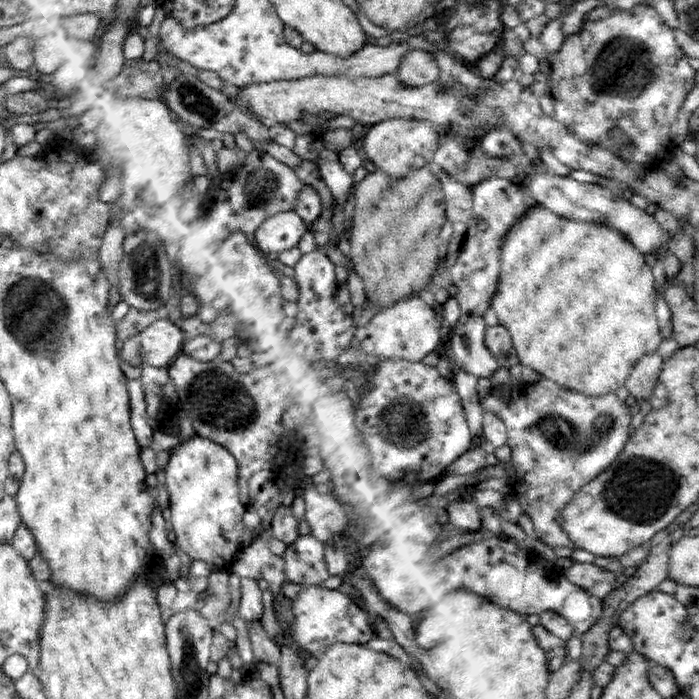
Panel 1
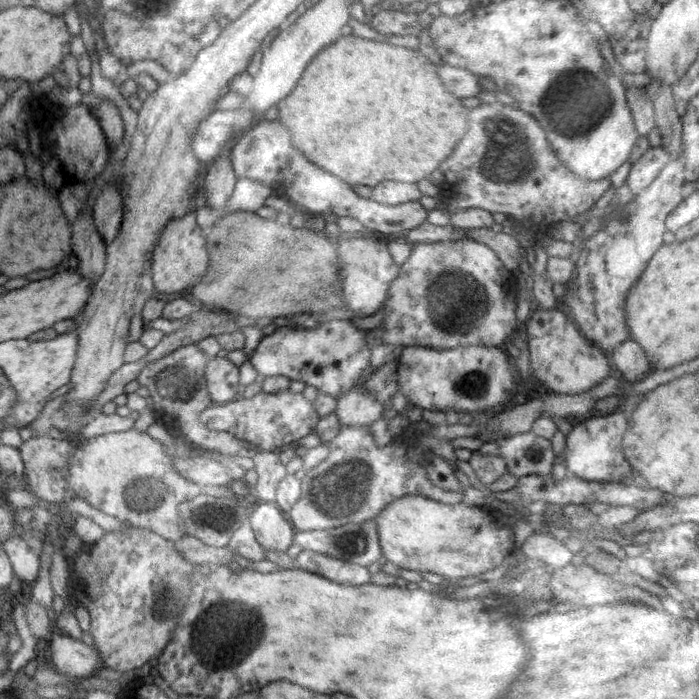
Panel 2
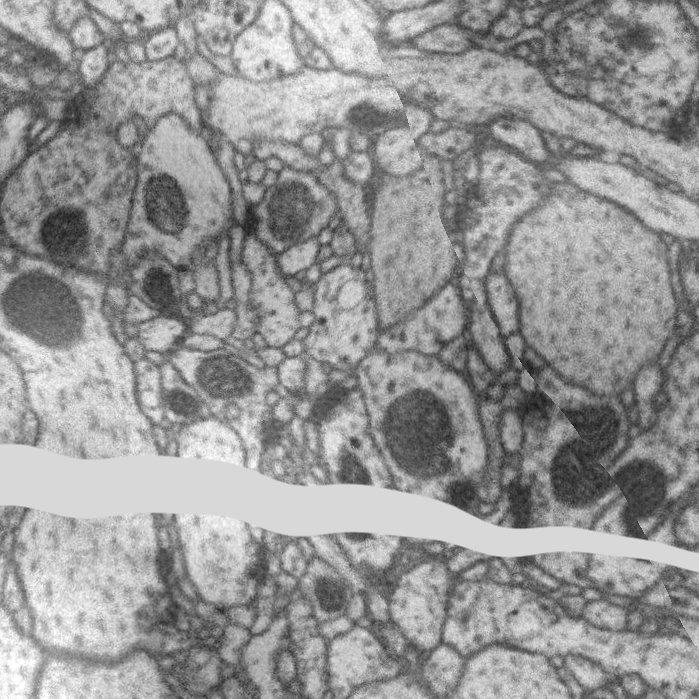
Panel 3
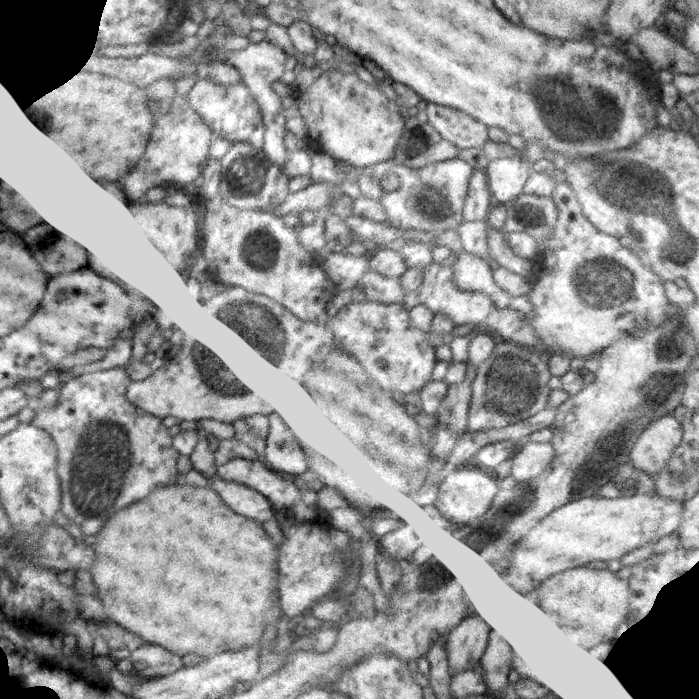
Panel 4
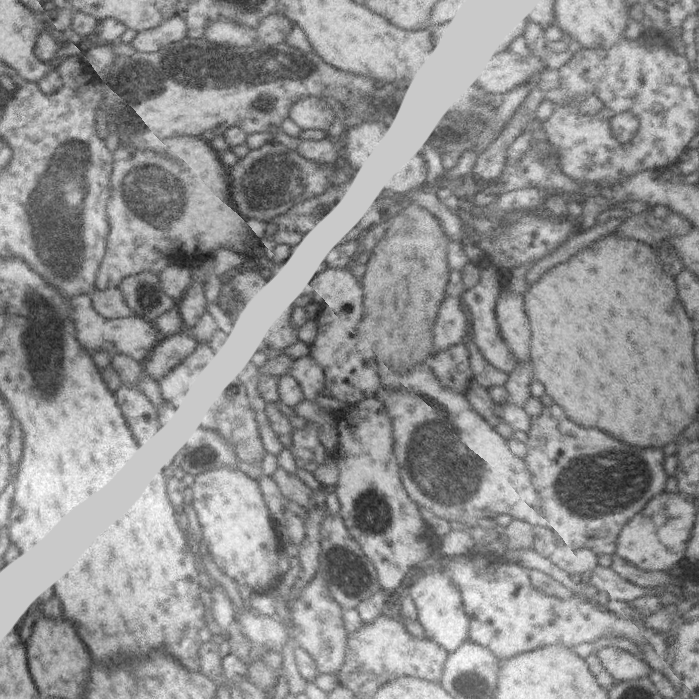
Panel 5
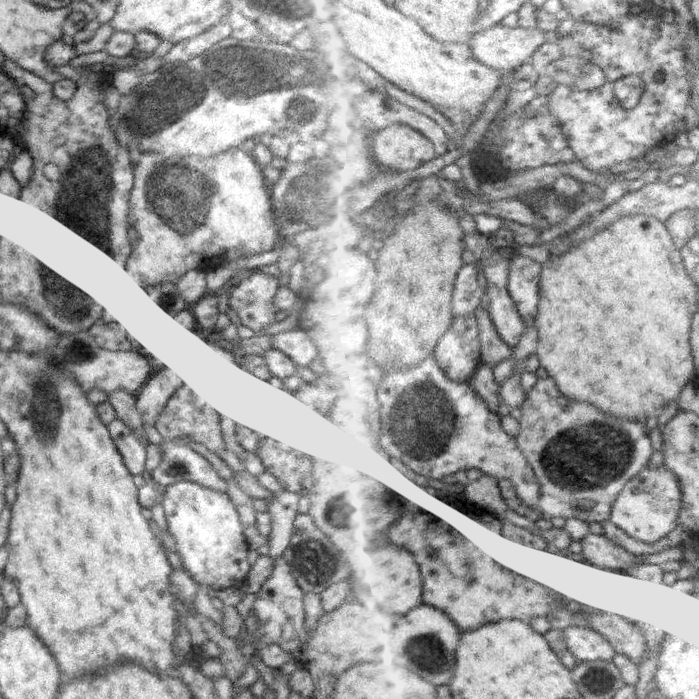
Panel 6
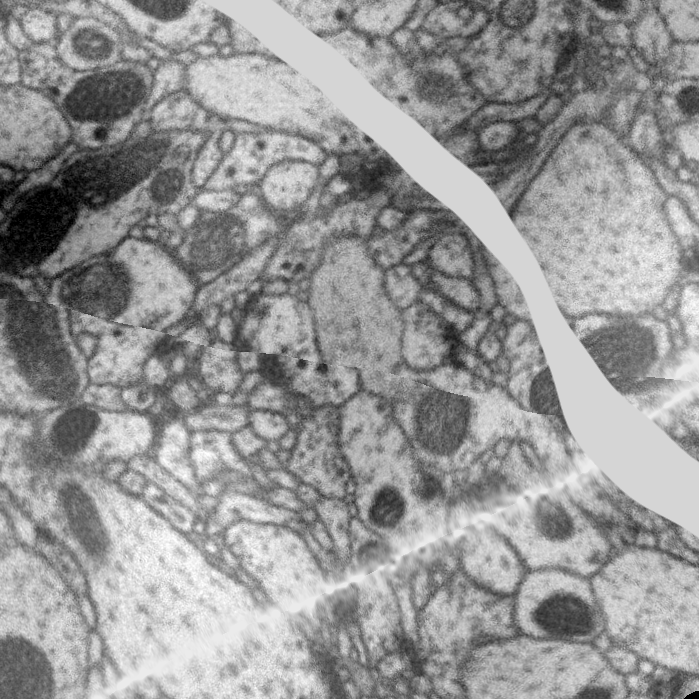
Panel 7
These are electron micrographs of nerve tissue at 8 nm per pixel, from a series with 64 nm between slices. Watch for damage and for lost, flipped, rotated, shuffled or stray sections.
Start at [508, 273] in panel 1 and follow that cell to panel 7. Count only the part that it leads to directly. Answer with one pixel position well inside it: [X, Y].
[589, 237]

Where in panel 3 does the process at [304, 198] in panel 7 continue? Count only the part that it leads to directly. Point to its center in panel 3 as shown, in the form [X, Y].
[402, 151]

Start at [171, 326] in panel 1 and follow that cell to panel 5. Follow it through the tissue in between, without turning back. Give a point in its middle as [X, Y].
[134, 337]

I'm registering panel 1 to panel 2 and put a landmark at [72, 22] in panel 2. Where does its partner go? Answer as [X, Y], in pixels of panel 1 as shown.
[575, 2]

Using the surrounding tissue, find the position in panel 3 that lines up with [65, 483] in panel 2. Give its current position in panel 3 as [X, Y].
[156, 104]

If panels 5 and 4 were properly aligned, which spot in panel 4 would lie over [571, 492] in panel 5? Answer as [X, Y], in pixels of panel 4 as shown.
[109, 433]

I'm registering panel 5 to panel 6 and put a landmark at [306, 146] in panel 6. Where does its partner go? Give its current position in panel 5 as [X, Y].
[269, 135]

